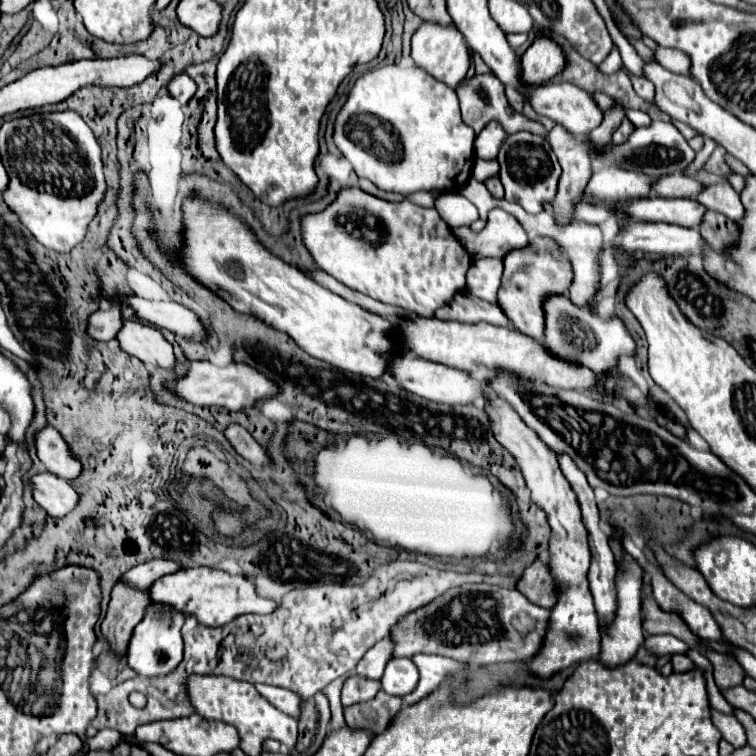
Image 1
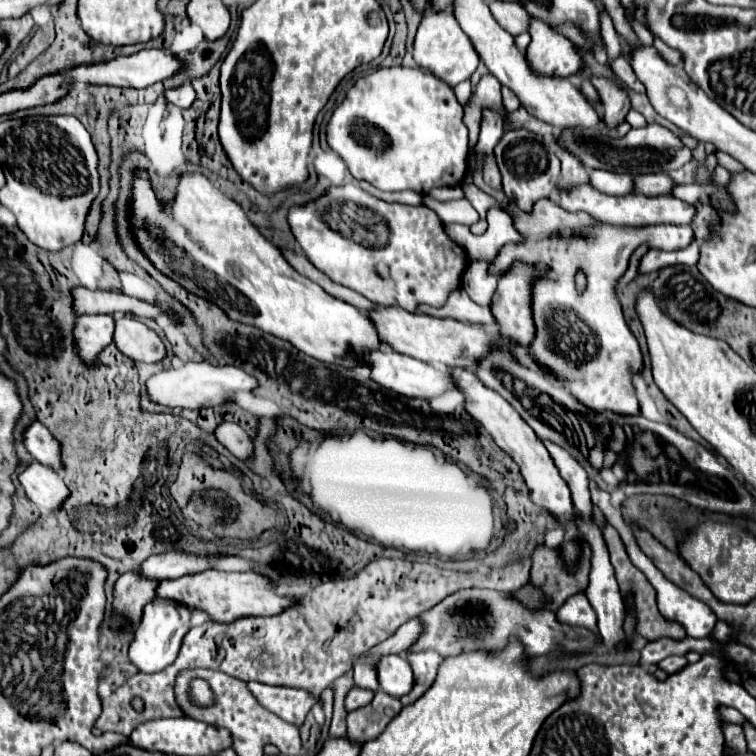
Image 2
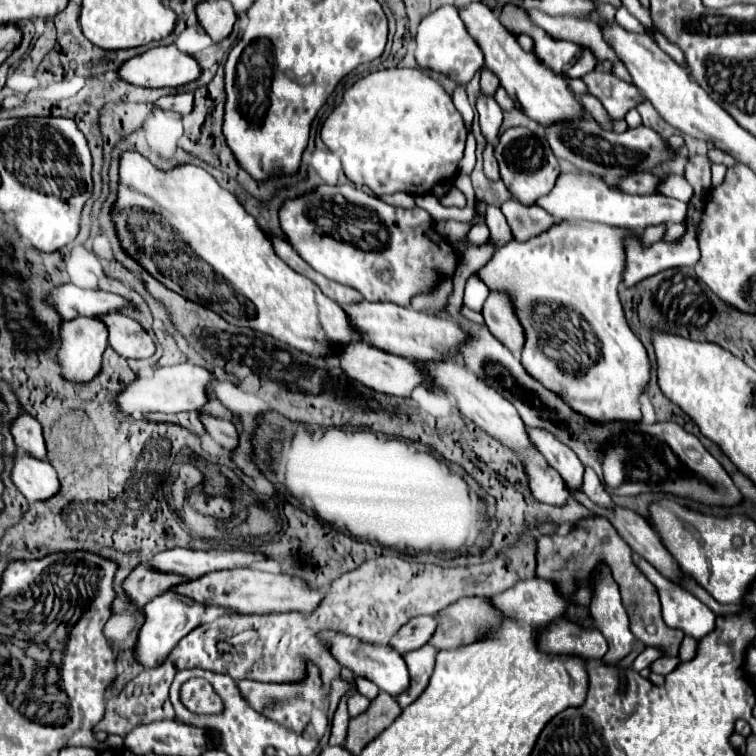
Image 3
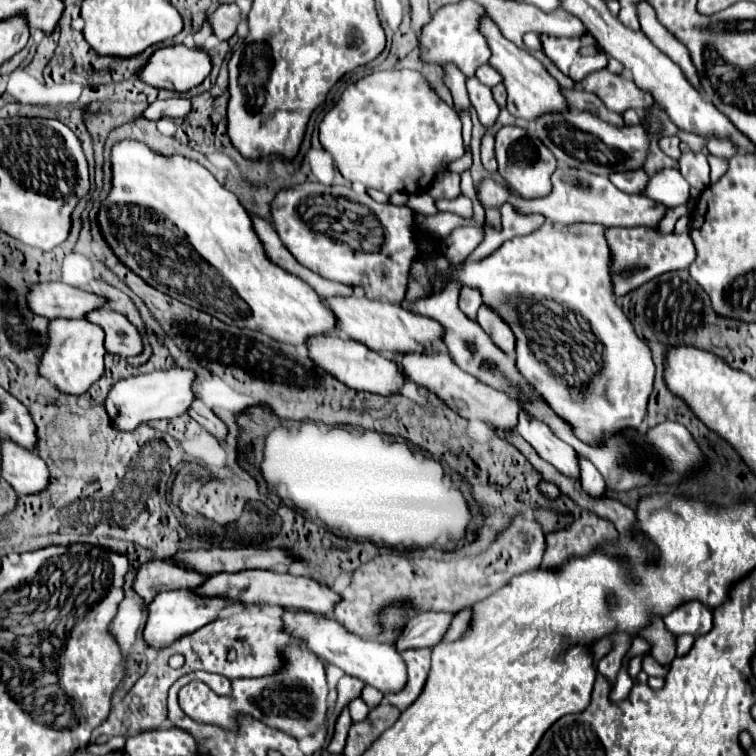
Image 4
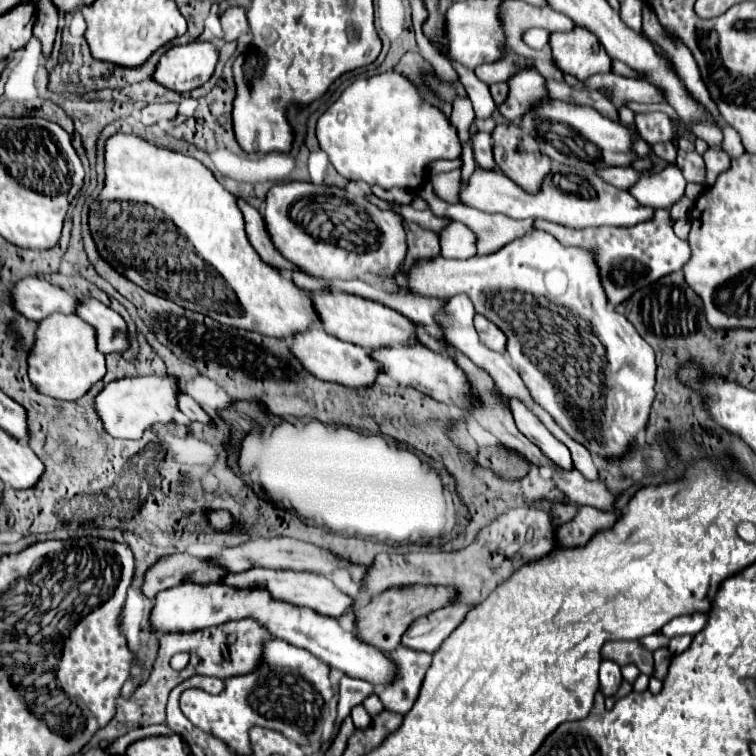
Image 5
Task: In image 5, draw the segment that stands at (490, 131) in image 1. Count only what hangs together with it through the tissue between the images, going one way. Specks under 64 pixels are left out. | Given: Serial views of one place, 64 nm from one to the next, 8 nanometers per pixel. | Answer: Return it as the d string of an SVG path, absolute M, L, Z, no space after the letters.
M450 60L450 62L452 62L460 82L464 84L464 88L468 92L468 98L470 98L470 102L474 106L476 116L478 118L488 118L496 110L496 104L492 100L492 94L490 94L488 86L482 80L478 80L478 76L470 68L466 68L466 66L462 66L462 64L454 62L454 60Z

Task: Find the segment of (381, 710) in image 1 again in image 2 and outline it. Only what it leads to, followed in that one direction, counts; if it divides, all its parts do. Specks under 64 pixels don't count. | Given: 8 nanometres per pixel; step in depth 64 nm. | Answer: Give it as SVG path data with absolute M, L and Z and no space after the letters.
M378 690L368 706L348 714L348 740L358 746L366 744L368 740L374 740L384 732L392 718L398 716L400 710L402 704L398 698Z

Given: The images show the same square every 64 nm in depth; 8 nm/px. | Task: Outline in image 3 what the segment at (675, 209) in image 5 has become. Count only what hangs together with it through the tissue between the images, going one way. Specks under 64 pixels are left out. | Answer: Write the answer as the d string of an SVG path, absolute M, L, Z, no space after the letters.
M666 225L651 226L646 228L642 234L642 243L644 246L648 246L654 242L657 242L663 238L667 230Z

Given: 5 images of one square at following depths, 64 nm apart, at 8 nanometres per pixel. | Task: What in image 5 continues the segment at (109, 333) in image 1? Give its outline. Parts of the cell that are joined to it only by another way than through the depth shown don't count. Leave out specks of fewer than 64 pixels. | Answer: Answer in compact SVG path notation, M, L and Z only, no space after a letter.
M52 314L44 318L36 328L34 346L28 352L28 378L40 394L56 400L76 402L98 380L104 378L104 354L96 348L96 334L84 320L74 314Z

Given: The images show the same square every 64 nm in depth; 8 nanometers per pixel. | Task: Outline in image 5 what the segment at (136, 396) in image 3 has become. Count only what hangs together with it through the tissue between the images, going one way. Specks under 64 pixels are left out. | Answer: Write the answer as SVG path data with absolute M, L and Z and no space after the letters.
M142 376L142 378L122 378L104 386L104 390L94 398L96 414L102 420L104 430L110 436L140 440L144 430L154 424L168 424L178 412L178 386L170 376Z

